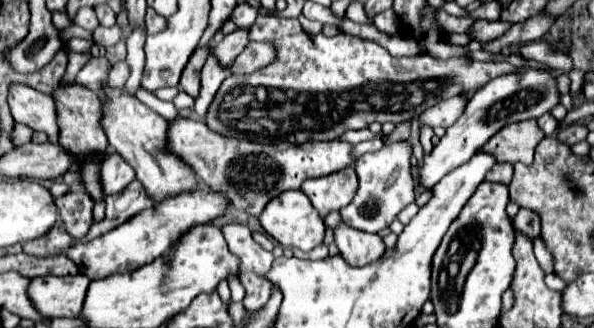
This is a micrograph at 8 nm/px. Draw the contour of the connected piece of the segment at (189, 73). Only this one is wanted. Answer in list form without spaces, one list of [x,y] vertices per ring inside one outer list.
[[[197,49],[191,55],[191,59],[181,75],[181,89],[185,93],[189,93],[193,99],[197,99],[197,93],[201,89],[201,65],[205,63],[207,53],[209,53],[209,49]]]

